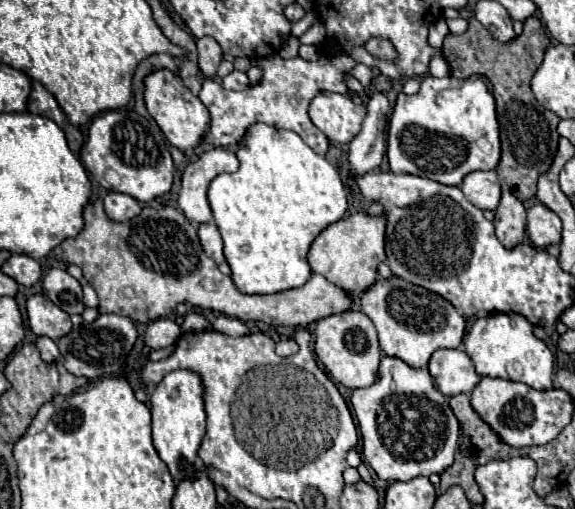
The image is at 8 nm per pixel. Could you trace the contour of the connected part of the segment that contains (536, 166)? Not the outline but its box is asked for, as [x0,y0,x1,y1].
[441,17,559,199]

